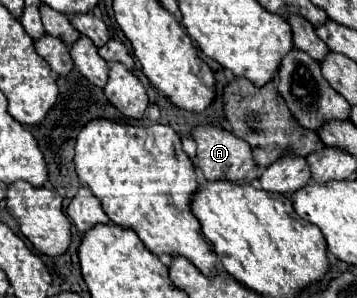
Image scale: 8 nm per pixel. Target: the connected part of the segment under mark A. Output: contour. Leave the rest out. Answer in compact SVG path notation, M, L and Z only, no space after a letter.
M197 126L193 130L193 138L197 142L197 166L203 170L203 176L211 182L215 180L231 180L235 184L243 182L243 176L247 174L249 180L259 178L257 164L251 156L251 148L237 136L233 136L227 130L215 128L215 126Z

